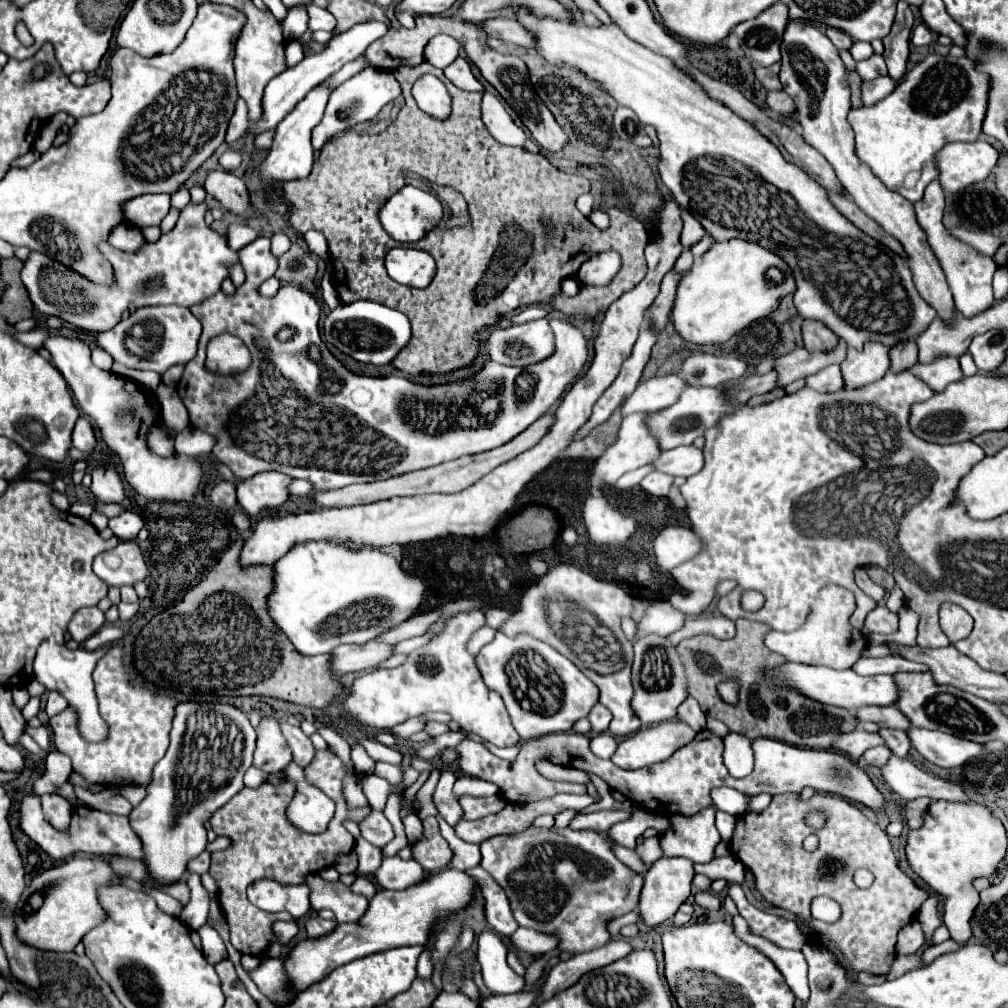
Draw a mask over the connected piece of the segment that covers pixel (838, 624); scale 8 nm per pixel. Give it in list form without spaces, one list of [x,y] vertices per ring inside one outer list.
[[[825,586],[813,600],[813,610],[809,614],[809,620],[795,632],[771,630],[765,636],[765,646],[785,656],[789,662],[829,666],[835,670],[851,668],[859,660],[861,650],[867,646],[867,638],[849,624],[849,616],[853,614],[853,610],[855,610],[855,598],[849,590],[839,586]]]

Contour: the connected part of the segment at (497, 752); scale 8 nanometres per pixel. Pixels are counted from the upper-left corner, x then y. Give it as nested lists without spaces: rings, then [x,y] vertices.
[[[468,732],[467,736],[468,736],[468,738],[470,738],[472,740],[475,740],[475,741],[478,741],[478,742],[484,744],[487,747],[487,749],[495,756],[497,756],[501,759],[504,759],[504,760],[508,760],[508,761],[514,760],[517,757],[517,755],[519,754],[520,749],[521,749],[520,743],[518,743],[515,746],[511,746],[511,747],[499,748],[499,747],[496,747],[496,746],[492,745],[491,743],[483,740],[481,737],[477,736],[476,734]]]

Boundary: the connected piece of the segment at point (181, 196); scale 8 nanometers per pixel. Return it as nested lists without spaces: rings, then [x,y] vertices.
[[[179,186],[179,190],[175,190],[173,194],[171,194],[171,206],[173,208],[185,208],[187,204],[189,204],[189,198],[187,198],[187,186]]]

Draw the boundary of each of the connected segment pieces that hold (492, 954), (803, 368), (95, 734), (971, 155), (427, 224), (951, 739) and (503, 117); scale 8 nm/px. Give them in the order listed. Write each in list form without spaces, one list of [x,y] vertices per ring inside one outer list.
[[[483,932],[477,940],[477,960],[481,964],[483,982],[493,996],[521,992],[525,982],[507,964],[507,944],[495,932]]]
[[[841,340],[837,350],[831,352],[813,352],[809,354],[805,348],[795,348],[791,354],[781,356],[775,360],[773,370],[777,372],[777,386],[775,388],[785,388],[787,384],[807,378],[811,374],[817,374],[829,364],[839,364],[845,358],[845,342]]]
[[[47,640],[47,642],[43,642],[39,646],[35,662],[33,662],[33,674],[35,674],[35,678],[47,690],[59,692],[69,702],[69,708],[75,710],[75,714],[77,714],[77,728],[81,730],[81,736],[87,742],[101,742],[109,734],[107,722],[97,712],[97,698],[95,698],[95,692],[93,692],[91,672],[93,672],[97,660],[105,654],[105,650],[109,650],[111,647],[111,645],[105,646],[105,648],[99,648],[99,650],[93,650],[93,652],[89,652],[85,648],[69,650],[65,644],[55,644],[55,642]]]
[[[953,142],[937,154],[939,182],[943,190],[957,192],[969,184],[985,180],[997,166],[999,152],[983,142]]]
[[[415,186],[391,196],[379,211],[379,220],[385,232],[397,242],[415,242],[439,224],[443,208],[439,200]]]
[[[911,726],[907,730],[907,736],[911,740],[911,746],[927,758],[931,764],[941,768],[957,768],[965,764],[967,760],[983,754],[983,746],[969,742],[965,738],[957,738],[953,734],[937,732],[937,730],[925,730]]]
[[[491,92],[483,94],[481,120],[485,122],[489,134],[497,142],[509,144],[509,146],[523,146],[525,132],[519,126],[515,126],[515,122],[507,114],[507,110],[501,106],[501,102]]]

